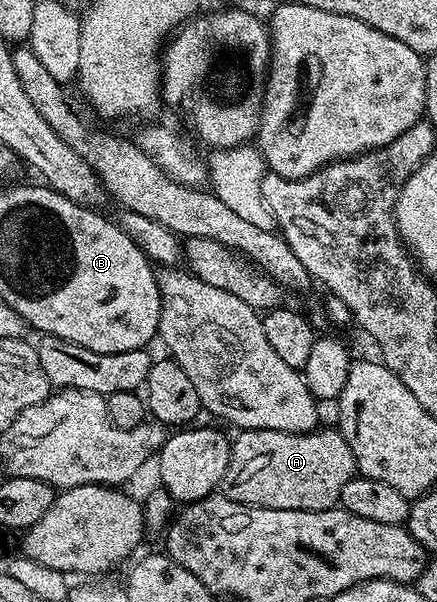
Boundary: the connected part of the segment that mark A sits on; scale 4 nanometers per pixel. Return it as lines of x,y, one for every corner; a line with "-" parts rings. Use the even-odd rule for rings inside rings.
317,428
311,434
240,430
237,435
237,438
231,439
232,451
222,483
222,493
235,502
275,510
331,510
339,503
342,488
346,488
346,484
357,477
356,458
339,429

